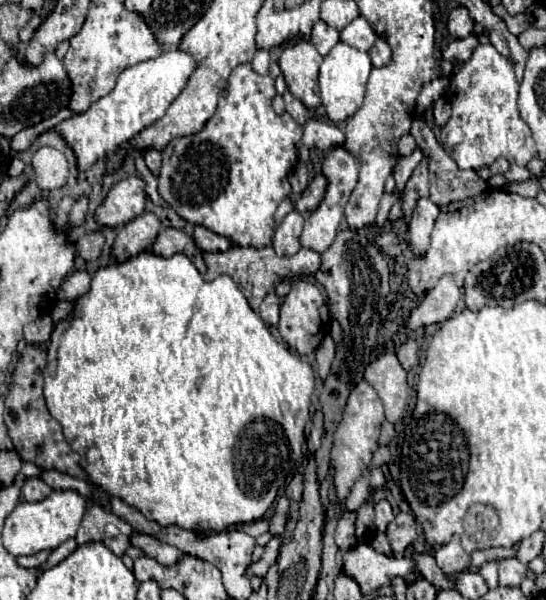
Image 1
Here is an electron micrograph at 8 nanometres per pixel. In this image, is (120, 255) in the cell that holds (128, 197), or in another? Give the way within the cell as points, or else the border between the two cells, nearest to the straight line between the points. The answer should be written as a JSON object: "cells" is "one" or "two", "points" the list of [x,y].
{"cells":"two","points":[[116,228],[126,225],[135,217],[146,212]]}

